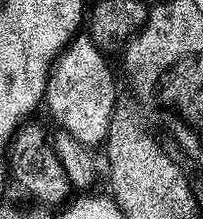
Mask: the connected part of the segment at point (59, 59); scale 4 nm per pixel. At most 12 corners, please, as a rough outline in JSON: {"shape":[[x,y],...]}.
{"shape":[[90,35],[47,75],[45,107],[83,146],[104,142],[115,77]]}

